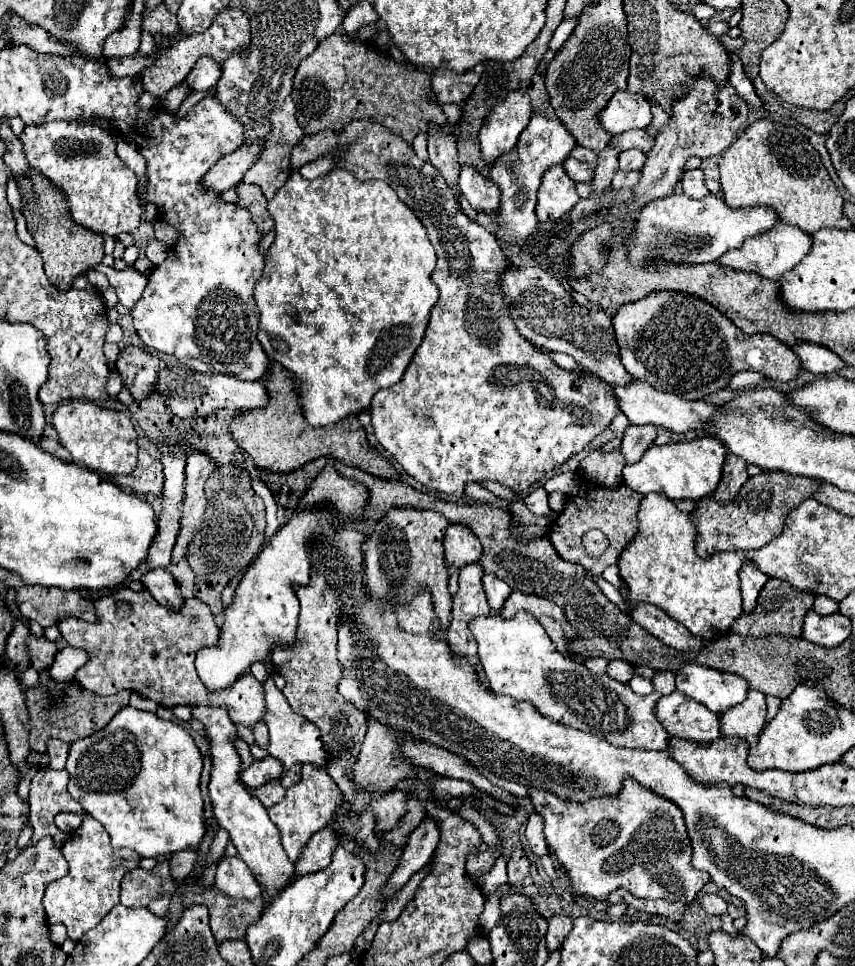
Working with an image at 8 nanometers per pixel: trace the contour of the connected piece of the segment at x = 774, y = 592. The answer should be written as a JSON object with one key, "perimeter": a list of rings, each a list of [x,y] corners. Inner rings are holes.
{"perimeter":[[[768,578],[764,588],[760,590],[756,608],[748,614],[738,616],[738,620],[732,624],[730,632],[740,634],[740,636],[754,636],[754,638],[762,638],[768,634],[786,634],[788,638],[800,636],[804,616],[812,608],[812,604],[814,604],[814,592],[798,590],[798,588],[790,586],[788,582],[778,580],[778,578]]]}

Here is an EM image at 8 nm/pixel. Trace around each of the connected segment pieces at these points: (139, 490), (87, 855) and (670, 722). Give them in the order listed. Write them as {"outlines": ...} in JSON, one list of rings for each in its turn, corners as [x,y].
{"outlines":[[[[144,448],[138,450],[138,466],[130,476],[112,476],[112,478],[106,476],[106,480],[120,486],[124,492],[136,494],[138,498],[162,500],[162,490],[164,490],[162,464],[156,462]]],[[[92,816],[84,818],[82,826],[72,832],[70,840],[62,848],[62,854],[68,860],[70,870],[64,878],[54,880],[46,886],[44,908],[48,924],[64,924],[68,930],[68,938],[72,942],[78,942],[88,930],[98,926],[98,922],[118,904],[120,880],[128,870],[138,866],[140,856],[136,856],[136,852],[128,848],[114,850],[110,846],[108,832]]],[[[680,692],[662,696],[654,714],[670,736],[698,744],[710,744],[718,738],[718,714]]]]}

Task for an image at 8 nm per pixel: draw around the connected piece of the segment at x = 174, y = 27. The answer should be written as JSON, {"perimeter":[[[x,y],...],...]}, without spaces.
{"perimeter":[[[164,6],[152,10],[146,20],[142,20],[142,30],[148,30],[152,34],[164,34],[164,36],[170,36],[170,34],[178,34],[178,22],[176,22],[176,16],[171,12],[168,12]]]}

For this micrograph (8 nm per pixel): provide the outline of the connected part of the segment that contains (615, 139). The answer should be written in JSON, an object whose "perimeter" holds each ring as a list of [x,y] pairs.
{"perimeter":[[[628,130],[628,132],[622,132],[618,136],[612,136],[610,144],[618,152],[624,152],[624,150],[630,150],[630,148],[638,148],[642,152],[648,152],[654,144],[654,138],[646,130]]]}

